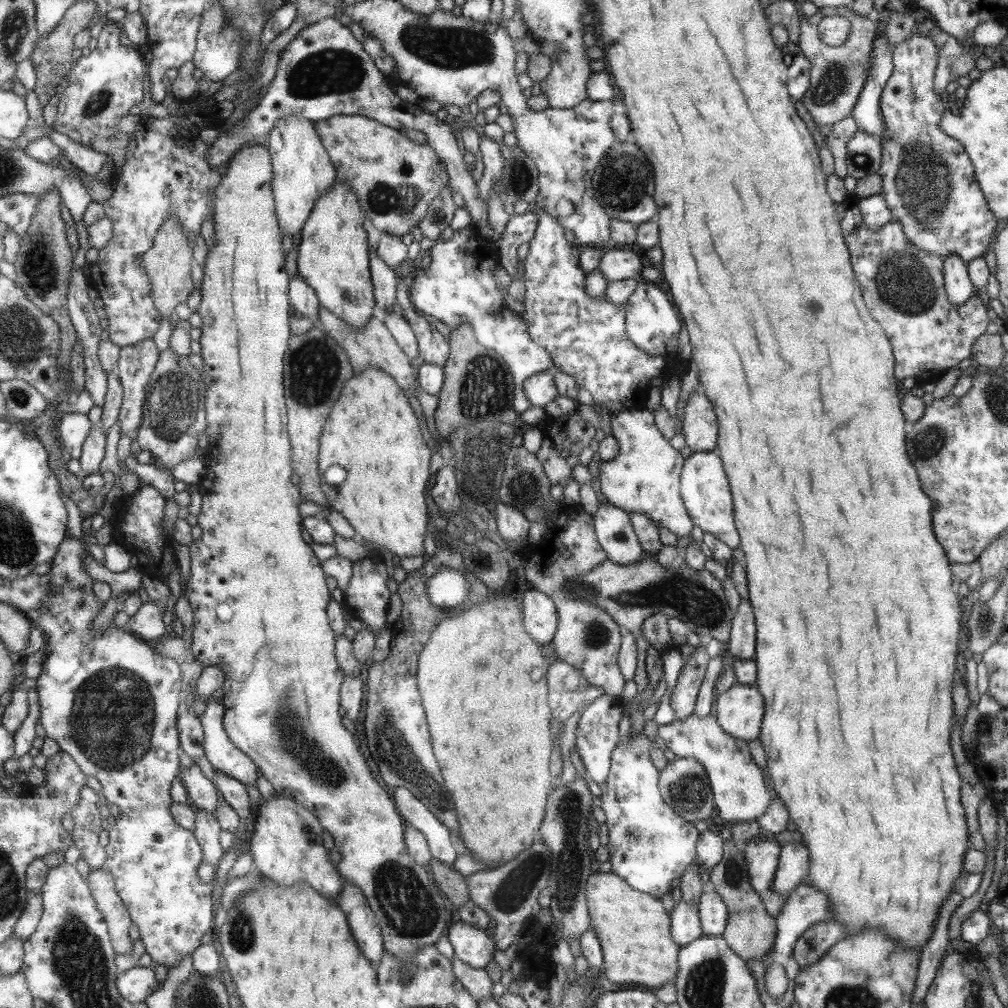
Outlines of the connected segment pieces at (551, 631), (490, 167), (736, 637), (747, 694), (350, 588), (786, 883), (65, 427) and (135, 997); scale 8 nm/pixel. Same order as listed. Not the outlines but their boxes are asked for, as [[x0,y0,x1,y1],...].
[[522,589,559,645],[476,132,504,203],[727,598,756,660],[716,684,766,744],[343,555,390,635],[771,841,811,897],[60,413,97,460],[119,964,161,1005]]

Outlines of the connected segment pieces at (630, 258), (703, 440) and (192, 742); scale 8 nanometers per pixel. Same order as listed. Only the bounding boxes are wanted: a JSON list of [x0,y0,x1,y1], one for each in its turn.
[[598,247,643,283],[683,391,719,452],[179,709,205,764]]

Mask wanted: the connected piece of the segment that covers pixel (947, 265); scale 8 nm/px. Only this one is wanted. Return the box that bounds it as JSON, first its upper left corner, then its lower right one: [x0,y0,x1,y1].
[943,256,974,306]

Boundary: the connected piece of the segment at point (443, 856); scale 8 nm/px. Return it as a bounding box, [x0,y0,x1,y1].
[393,788,458,868]

